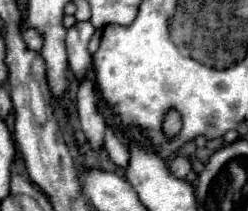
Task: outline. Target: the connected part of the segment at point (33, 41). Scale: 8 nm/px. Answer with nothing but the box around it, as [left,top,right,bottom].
[22,28,42,52]

